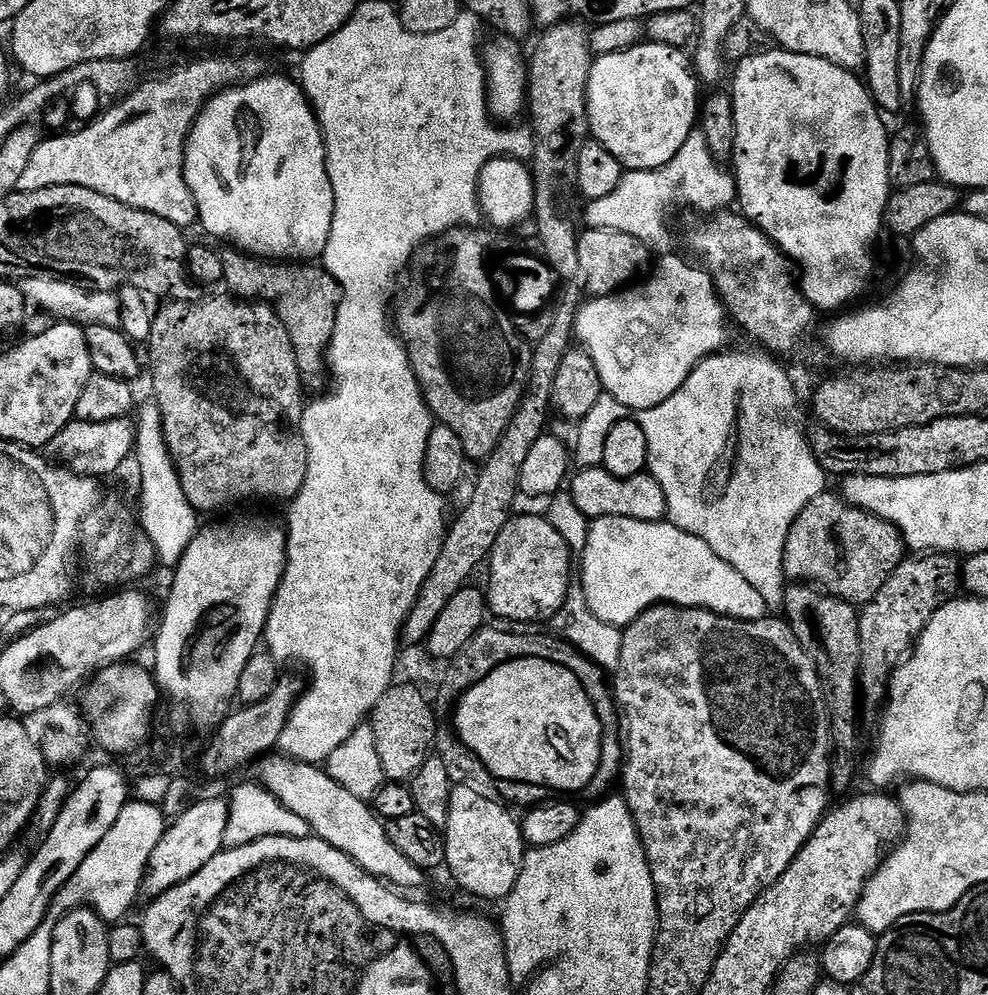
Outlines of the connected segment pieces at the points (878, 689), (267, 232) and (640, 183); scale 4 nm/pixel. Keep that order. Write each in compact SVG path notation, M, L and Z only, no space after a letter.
M952 554L909 555L886 578L886 586L859 609L862 654L858 692L863 703L864 700L868 704L885 703L892 673L911 653L932 615L961 591L961 572L961 561Z
M265 74L258 80L250 80L217 92L200 111L200 117L196 119L196 125L188 135L188 145L184 151L184 177L186 186L190 186L190 194L194 194L199 227L204 227L210 235L217 236L220 240L229 240L233 249L268 262L312 262L315 256L316 259L323 257L334 222L334 190L330 186L330 174L326 170L324 132L316 121L316 113L304 95L303 87L295 79L292 80Z
M693 130L690 138L682 142L682 150L666 162L666 166L654 170L625 171L618 190L607 198L591 201L590 208L596 215L595 227L618 230L630 234L656 250L664 236L668 224L668 211L671 208L697 208L700 214L715 214L728 210L737 203L736 178L710 154L704 133Z

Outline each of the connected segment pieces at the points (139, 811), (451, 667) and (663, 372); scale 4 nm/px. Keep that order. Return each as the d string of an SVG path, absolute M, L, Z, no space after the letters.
M129 802L118 822L114 822L110 834L98 842L98 846L77 870L80 880L88 880L88 888L92 888L92 900L96 900L94 912L109 925L119 925L125 919L123 916L135 906L136 899L141 899L148 863L166 827L166 820L160 811L155 804Z
M485 626L481 628L479 634L455 658L447 661L445 684L440 690L439 703L449 704L449 706L455 705L466 690L470 690L478 682L482 682L482 678L486 678L486 674L498 670L498 666L502 666L511 660L521 660L531 656L549 660L558 666L566 666L566 670L570 670L570 674L574 674L574 678L578 678L578 682L582 682L582 690L587 690L587 688L607 688L610 686L609 677L604 677L607 676L605 669L598 667L593 660L583 656L567 640L561 640L555 634L547 636L544 632L536 632L540 630L512 631L516 632L507 632L504 628Z
M668 256L656 269L651 269L652 277L645 284L637 283L611 296L589 299L581 303L576 313L574 336L579 347L588 353L594 366L598 366L605 393L618 398L618 402L622 402L629 410L653 408L666 402L666 398L680 389L682 382L686 382L688 375L706 357L715 356L725 347L724 339L728 336L729 328L726 309L716 294L712 277L703 267L693 264L687 264L676 256Z

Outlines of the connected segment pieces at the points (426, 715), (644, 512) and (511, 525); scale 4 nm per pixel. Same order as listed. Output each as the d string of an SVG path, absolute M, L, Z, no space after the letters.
M407 682L393 683L388 693L378 702L378 706L370 717L370 727L374 734L374 742L378 746L378 758L382 758L382 770L384 779L388 782L411 782L422 770L422 766L433 755L436 748L436 737L438 726L436 726L436 716L432 713L430 700L414 685Z
M603 466L599 468L580 468L571 477L570 495L577 513L581 517L588 516L589 521L603 516L614 518L634 518L642 522L660 522L667 517L666 494L662 494L662 486L651 474L641 474L634 478L614 478Z
M513 515L498 534L494 550L487 561L488 588L486 599L491 615L513 620L516 626L536 626L539 620L551 621L562 610L568 589L574 584L570 541L543 515Z

